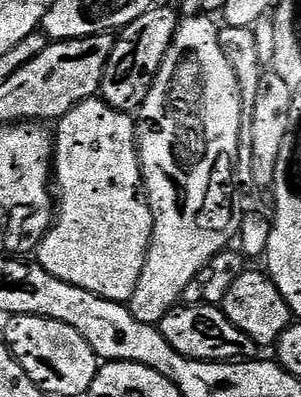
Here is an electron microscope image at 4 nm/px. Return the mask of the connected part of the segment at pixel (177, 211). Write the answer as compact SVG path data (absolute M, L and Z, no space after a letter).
M212 17L189 18L180 23L177 34L173 38L171 48L161 65L161 71L153 82L151 92L147 92L147 100L141 105L139 121L137 122L137 153L141 155L141 180L145 197L149 199L149 207L153 213L153 236L149 240L149 255L145 257L143 272L139 276L139 284L135 284L135 292L131 292L128 300L128 308L135 320L143 320L143 324L157 326L172 310L177 309L184 299L187 284L195 280L195 276L202 268L217 255L220 250L226 249L229 242L235 238L235 214L233 218L233 206L229 203L229 185L233 182L233 165L237 162L237 153L243 150L243 122L241 126L241 98L243 91L235 74L235 68L227 60L227 56L221 47L221 30L212 22Z

